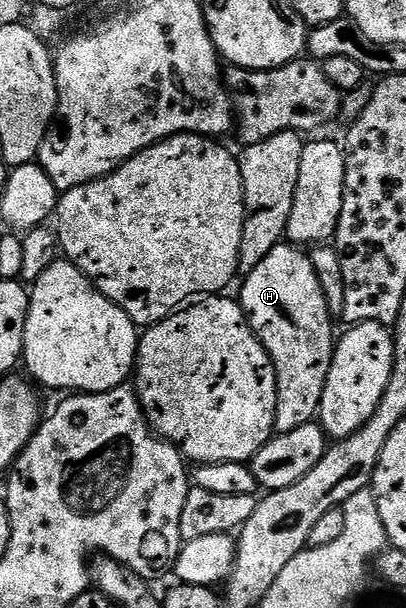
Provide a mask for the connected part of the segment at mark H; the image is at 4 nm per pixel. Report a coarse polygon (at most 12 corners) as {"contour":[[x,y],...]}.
{"contour":[[281,242],[238,303],[276,371],[277,433],[313,423],[334,315]]}

